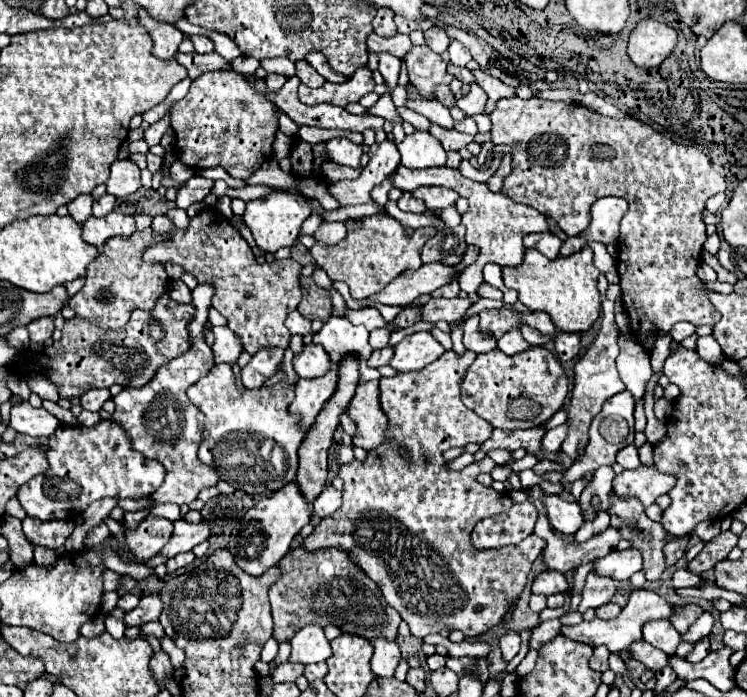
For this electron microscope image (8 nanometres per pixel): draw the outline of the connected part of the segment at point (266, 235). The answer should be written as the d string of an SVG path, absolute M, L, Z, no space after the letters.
M273 189L269 195L247 203L247 209L243 213L243 221L251 229L257 247L263 249L263 251L275 253L281 247L289 247L289 245L293 245L297 241L299 229L301 229L303 221L309 215L311 215L311 209L309 209L307 201L301 195L293 195L289 191L277 191L277 189Z

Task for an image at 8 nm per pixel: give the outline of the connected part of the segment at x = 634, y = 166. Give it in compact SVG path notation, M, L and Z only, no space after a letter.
M541 97L501 99L497 101L497 107L491 111L489 119L493 123L493 145L509 145L513 149L513 171L503 181L503 193L515 203L529 205L543 215L553 217L567 235L579 235L589 225L589 207L599 197L619 195L627 199L629 215L633 221L639 221L639 231L629 231L629 235L623 235L617 265L623 305L637 341L643 341L647 331L653 331L651 335L655 339L659 333L671 331L677 321L711 327L719 321L721 315L701 291L701 279L695 275L697 265L701 263L701 249L707 239L703 223L705 201L711 195L725 191L723 175L711 167L711 161L703 151L693 145L677 143L639 119L611 119L583 105L567 105Z

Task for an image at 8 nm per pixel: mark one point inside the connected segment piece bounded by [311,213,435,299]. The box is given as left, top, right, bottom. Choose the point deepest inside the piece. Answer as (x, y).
(377, 248)

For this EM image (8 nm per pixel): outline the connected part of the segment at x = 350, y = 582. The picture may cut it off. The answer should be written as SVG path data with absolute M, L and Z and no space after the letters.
M299 545L291 549L279 565L283 573L269 589L275 621L273 637L277 641L291 639L293 633L305 625L337 625L343 633L361 635L367 641L375 641L377 637L397 641L401 615L385 601L377 583L365 577L363 569L357 569L349 553L339 549L307 551L305 545Z

